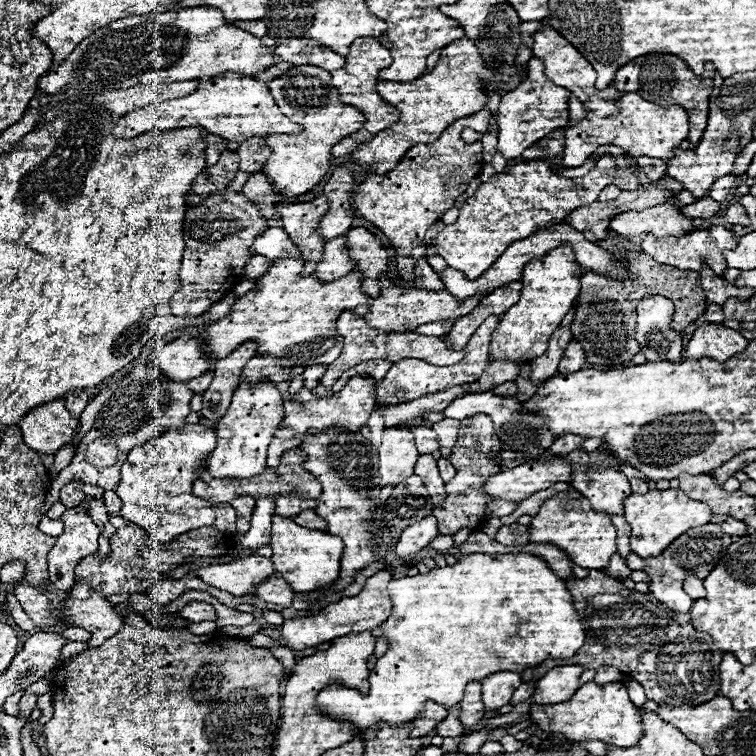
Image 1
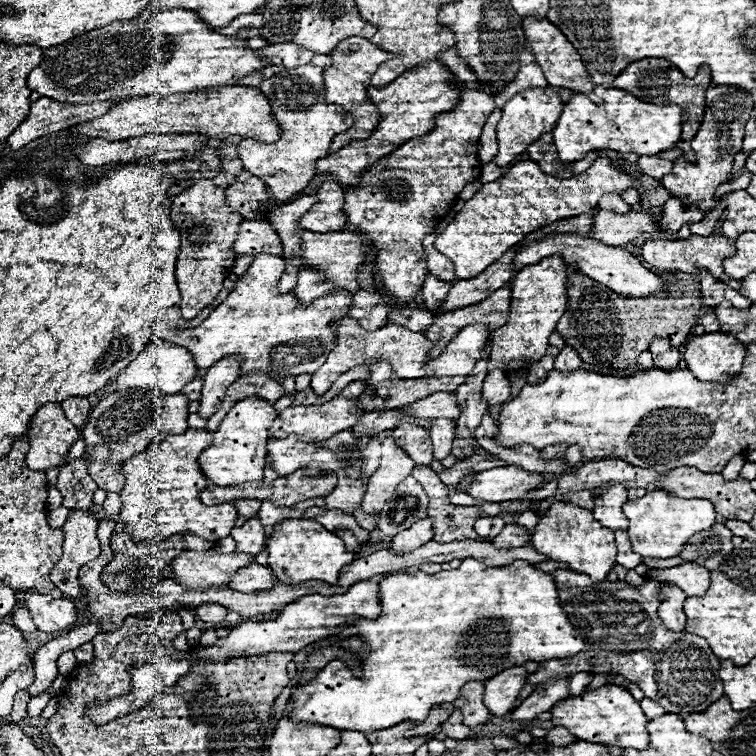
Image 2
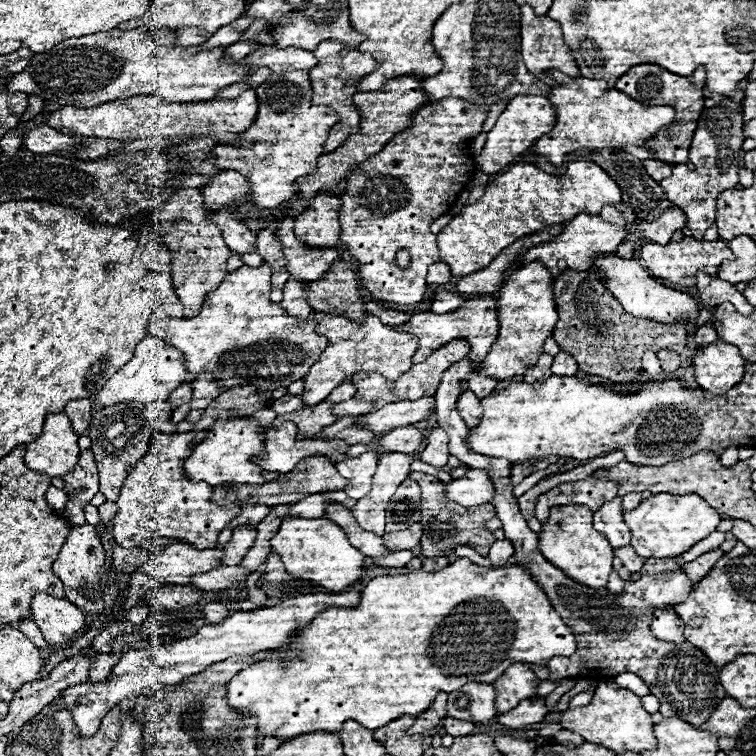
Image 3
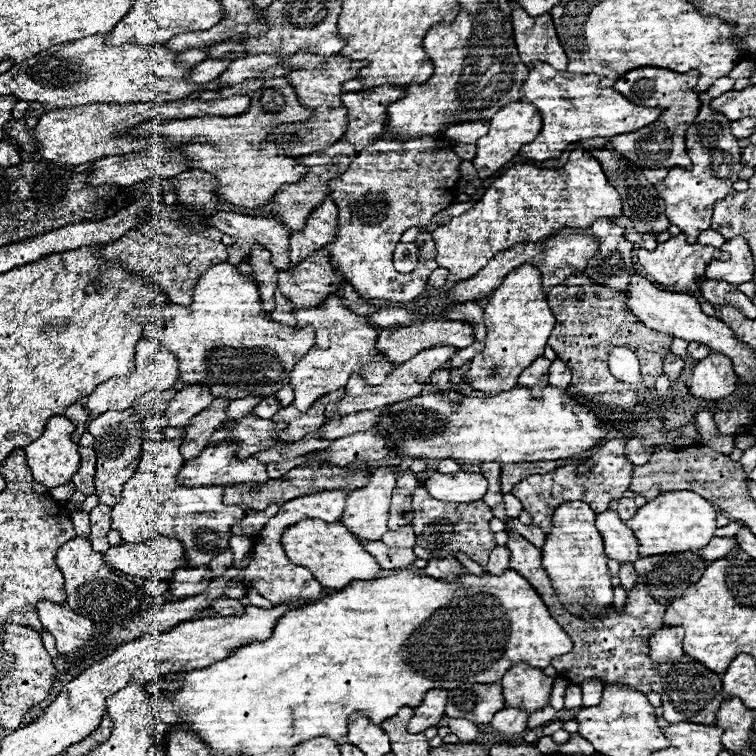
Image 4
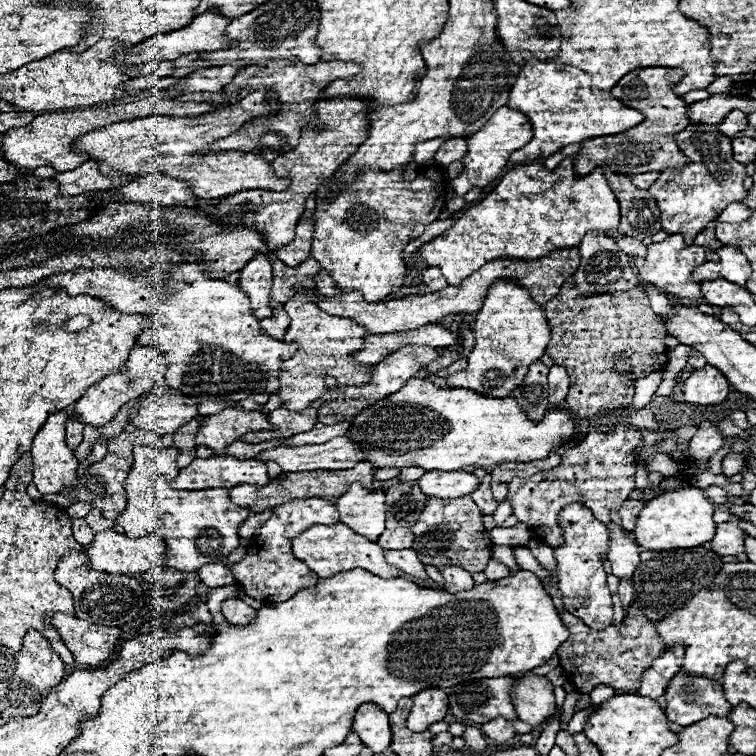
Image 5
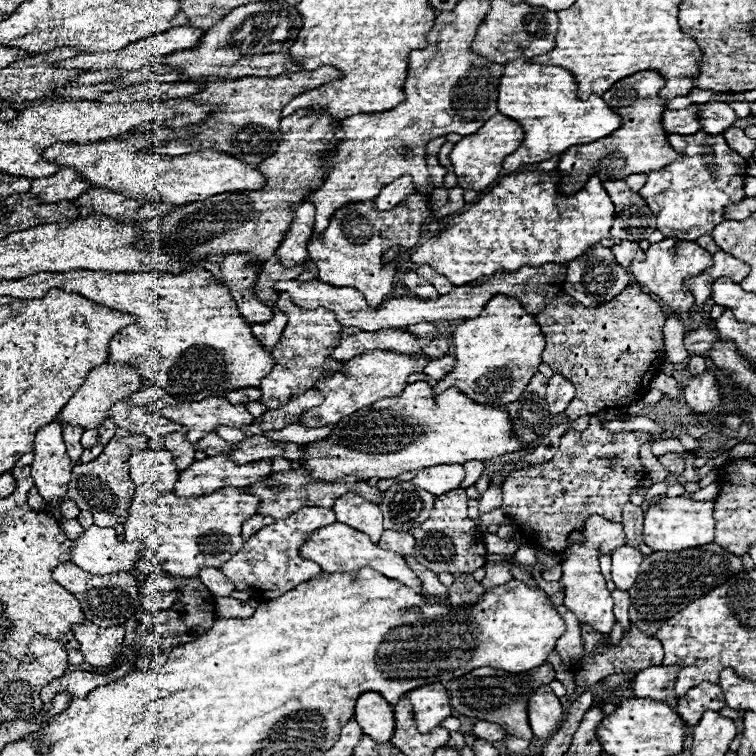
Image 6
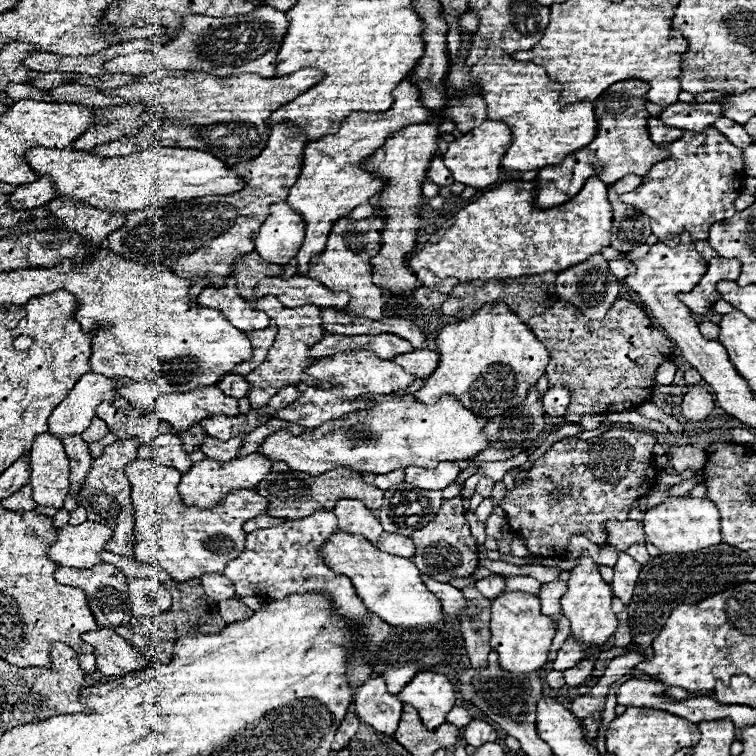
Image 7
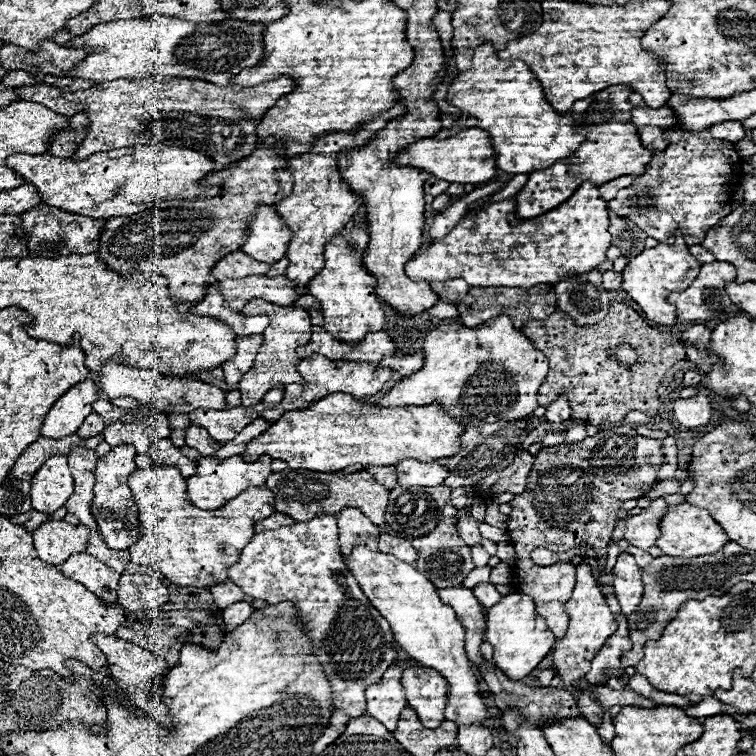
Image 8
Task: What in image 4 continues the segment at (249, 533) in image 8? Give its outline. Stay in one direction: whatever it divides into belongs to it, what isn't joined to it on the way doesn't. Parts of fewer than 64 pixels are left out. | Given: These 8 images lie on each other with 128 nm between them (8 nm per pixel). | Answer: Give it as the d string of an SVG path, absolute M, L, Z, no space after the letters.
M182 438L176 440L146 440L142 444L142 460L134 472L134 476L124 484L122 498L112 508L112 528L120 532L120 538L124 542L144 542L144 538L156 538L156 536L168 536L176 538L184 544L186 558L190 566L204 566L214 556L218 556L224 548L228 548L228 536L230 526L236 524L240 518L244 518L246 510L244 506L226 506L222 504L222 492L224 488L184 488L178 486L176 474L180 472L180 466L184 464L184 458L180 454Z

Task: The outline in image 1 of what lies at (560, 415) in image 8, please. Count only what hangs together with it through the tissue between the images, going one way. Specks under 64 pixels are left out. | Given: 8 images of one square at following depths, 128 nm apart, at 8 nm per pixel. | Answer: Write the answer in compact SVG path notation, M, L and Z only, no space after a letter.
M572 340L568 344L568 348L564 350L564 356L560 360L558 372L560 374L572 374L572 372L580 370L582 366L584 366L584 350L582 350L582 346L576 340Z

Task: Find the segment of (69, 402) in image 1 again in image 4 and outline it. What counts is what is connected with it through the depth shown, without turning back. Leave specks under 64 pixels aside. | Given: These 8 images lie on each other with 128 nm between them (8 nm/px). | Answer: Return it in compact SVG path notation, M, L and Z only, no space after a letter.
M74 402L72 406L66 408L64 416L76 424L76 430L72 432L72 440L74 440L74 442L80 442L80 436L84 434L86 424L88 424L88 416L90 416L88 410L84 410L84 404L82 404L82 402Z

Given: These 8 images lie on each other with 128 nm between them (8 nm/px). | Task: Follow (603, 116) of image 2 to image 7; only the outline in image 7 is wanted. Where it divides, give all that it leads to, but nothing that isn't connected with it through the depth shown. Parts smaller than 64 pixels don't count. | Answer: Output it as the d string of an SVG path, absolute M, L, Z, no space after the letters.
M484 56L476 64L476 82L484 90L488 104L488 118L500 120L512 126L512 146L502 158L506 170L538 170L544 166L560 164L572 150L580 150L592 142L598 134L596 114L592 102L560 104L558 82L548 76L538 64L520 62L514 58L490 58Z

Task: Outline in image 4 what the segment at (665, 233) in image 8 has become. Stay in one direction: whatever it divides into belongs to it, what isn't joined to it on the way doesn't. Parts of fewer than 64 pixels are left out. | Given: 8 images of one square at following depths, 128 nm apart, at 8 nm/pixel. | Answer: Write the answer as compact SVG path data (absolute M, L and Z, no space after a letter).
M710 106L700 108L700 114L686 130L686 150L692 158L692 170L670 170L664 180L656 184L662 200L666 202L668 220L682 228L688 236L688 242L696 242L702 230L710 228L710 218L716 200L726 198L732 192L732 184L738 180L740 164L740 144L738 138L732 136L728 126L732 120L724 118L724 114L716 114Z

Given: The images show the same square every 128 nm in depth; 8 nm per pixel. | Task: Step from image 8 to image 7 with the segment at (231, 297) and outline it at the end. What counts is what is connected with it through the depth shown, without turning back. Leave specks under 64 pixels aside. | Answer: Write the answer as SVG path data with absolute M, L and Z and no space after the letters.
M294 276L294 278L266 278L254 288L254 296L278 296L278 300L288 308L298 308L306 304L316 304L322 308L334 308L336 312L344 312L350 304L348 292L332 292L324 284L308 278L308 276Z

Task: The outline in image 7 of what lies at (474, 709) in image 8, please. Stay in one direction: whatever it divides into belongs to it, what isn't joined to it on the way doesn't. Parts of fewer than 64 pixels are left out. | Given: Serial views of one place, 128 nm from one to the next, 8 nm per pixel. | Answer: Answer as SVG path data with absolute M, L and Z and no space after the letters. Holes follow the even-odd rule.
M336 530L320 546L320 556L324 564L336 574L344 574L352 580L354 590L360 594L362 602L370 612L378 614L384 622L400 628L438 628L444 630L444 612L440 600L424 586L418 568L410 558L380 552L364 536L354 536ZM454 706L454 708L448 712L448 718L446 718L446 722L452 724L452 726L456 726L456 728L468 726L470 720L472 720L470 712L468 712L466 708L462 708L462 706Z

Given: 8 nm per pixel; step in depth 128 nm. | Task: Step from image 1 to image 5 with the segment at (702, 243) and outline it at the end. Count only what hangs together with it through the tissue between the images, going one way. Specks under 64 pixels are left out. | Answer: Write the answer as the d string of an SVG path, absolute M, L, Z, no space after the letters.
M670 234L666 240L650 244L648 254L634 258L634 264L636 264L638 274L644 282L660 286L662 290L666 290L674 298L698 300L698 298L702 298L702 292L700 292L700 284L692 278L692 270L696 266L700 266L700 262L704 264L710 260L718 260L716 250L710 250L706 246L688 246L688 244L684 244L680 234Z

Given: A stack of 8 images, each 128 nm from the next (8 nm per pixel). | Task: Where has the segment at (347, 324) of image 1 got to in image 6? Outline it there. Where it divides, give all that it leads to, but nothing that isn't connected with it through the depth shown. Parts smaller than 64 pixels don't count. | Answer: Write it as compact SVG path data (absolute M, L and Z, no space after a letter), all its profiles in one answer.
M284 292L280 294L280 298L274 306L278 310L286 312L288 324L272 352L276 356L276 364L274 364L272 372L266 378L262 378L262 384L260 384L260 390L262 390L260 402L264 402L268 408L282 406L292 396L314 390L316 380L320 380L324 374L332 374L332 372L340 370L340 360L334 360L330 356L332 346L336 346L336 338L342 336L342 324L338 322L336 314L330 314L324 308L316 308L316 310L300 308Z

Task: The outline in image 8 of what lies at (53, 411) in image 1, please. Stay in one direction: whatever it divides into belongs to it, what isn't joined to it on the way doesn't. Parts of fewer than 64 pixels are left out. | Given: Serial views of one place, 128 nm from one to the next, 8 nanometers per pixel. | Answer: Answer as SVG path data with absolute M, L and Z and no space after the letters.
M64 454L50 456L30 480L32 508L38 512L54 514L62 508L74 490L74 480L68 470Z

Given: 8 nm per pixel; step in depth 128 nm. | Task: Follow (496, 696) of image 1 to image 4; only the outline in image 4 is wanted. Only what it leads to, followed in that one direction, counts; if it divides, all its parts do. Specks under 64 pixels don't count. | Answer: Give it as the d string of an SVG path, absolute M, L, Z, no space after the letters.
M516 664L500 680L506 706L524 706L526 712L536 712L550 700L554 678L544 676L542 670L528 664Z

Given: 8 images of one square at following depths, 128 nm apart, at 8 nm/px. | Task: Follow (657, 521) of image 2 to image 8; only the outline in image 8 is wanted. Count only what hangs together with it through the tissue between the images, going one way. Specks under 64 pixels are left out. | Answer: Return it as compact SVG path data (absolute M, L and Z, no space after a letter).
M682 502L676 506L668 506L664 518L660 518L660 538L656 540L656 546L666 556L704 556L718 552L728 542L728 536L718 526L718 522L712 518L712 514L700 506L694 506L690 502Z

